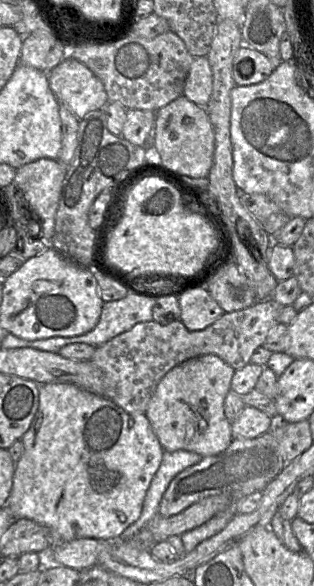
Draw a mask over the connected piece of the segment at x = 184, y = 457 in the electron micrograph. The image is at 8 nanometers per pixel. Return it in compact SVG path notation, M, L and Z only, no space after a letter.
M186 450L164 451L161 465L146 493L140 518L129 526L119 539L129 539L140 529L145 528L147 523L158 514L162 496L172 479L200 462L202 458L200 454Z

